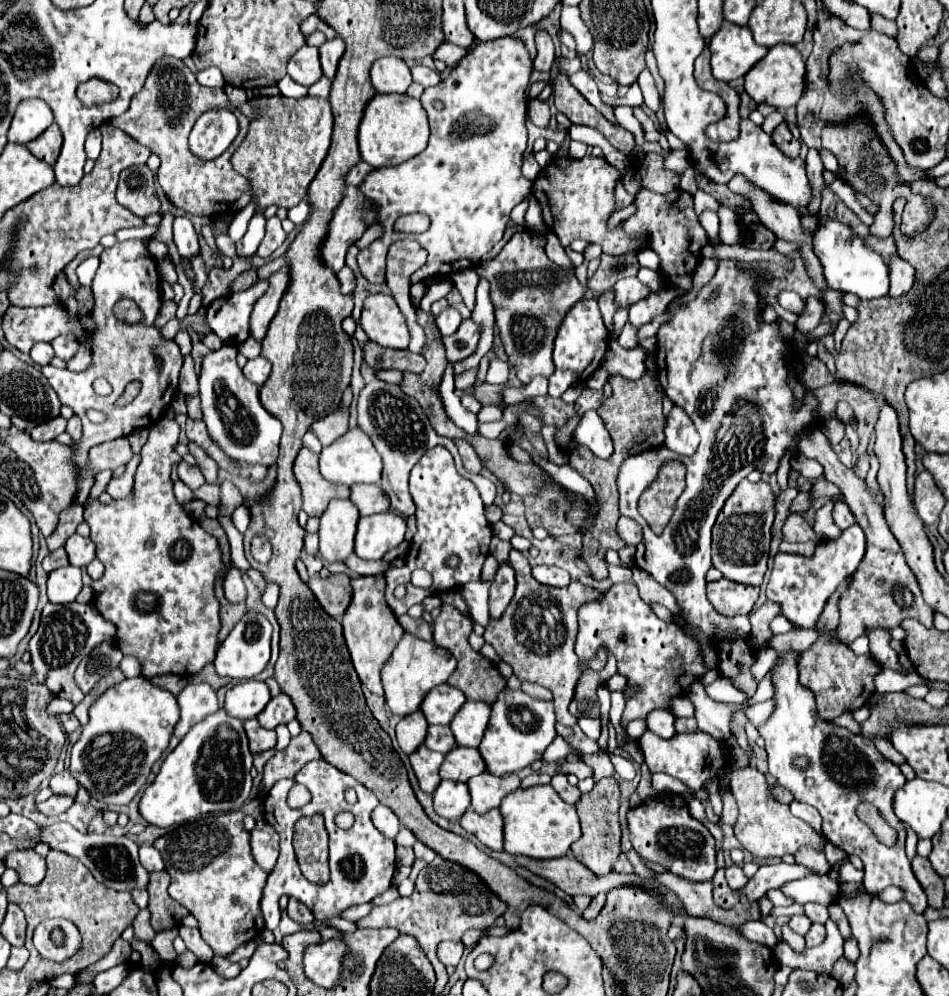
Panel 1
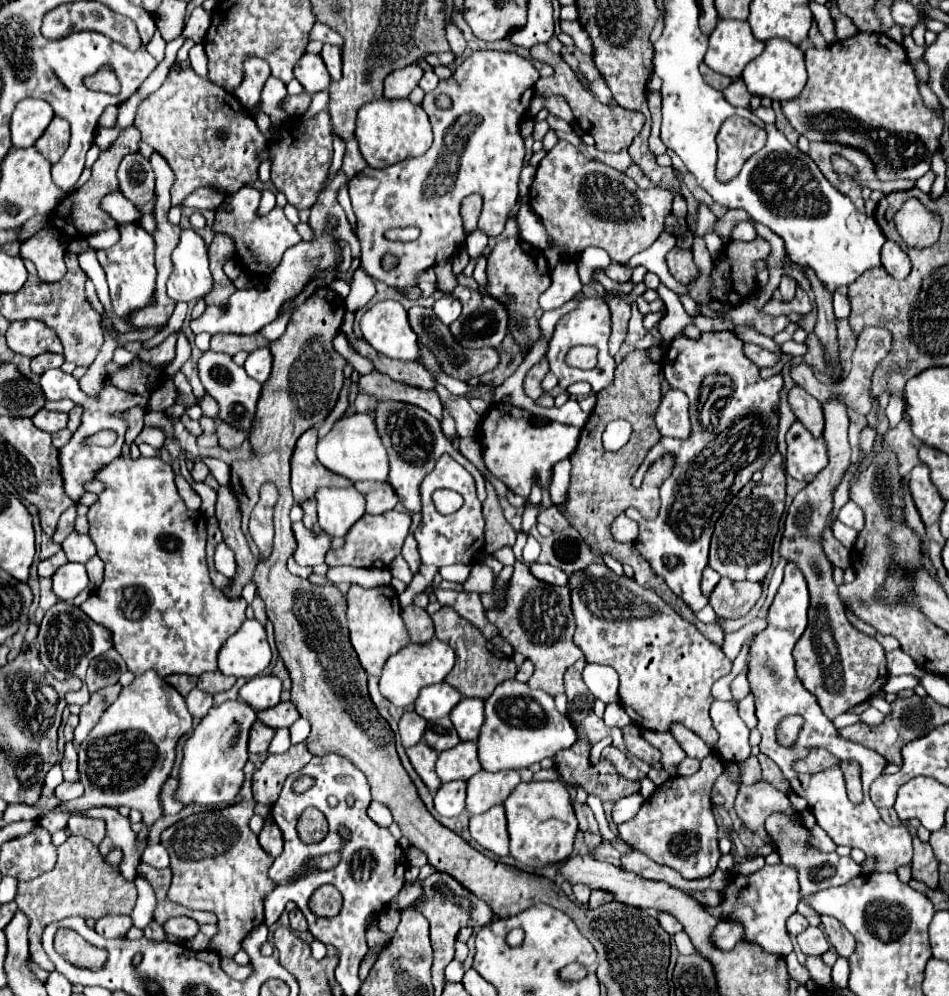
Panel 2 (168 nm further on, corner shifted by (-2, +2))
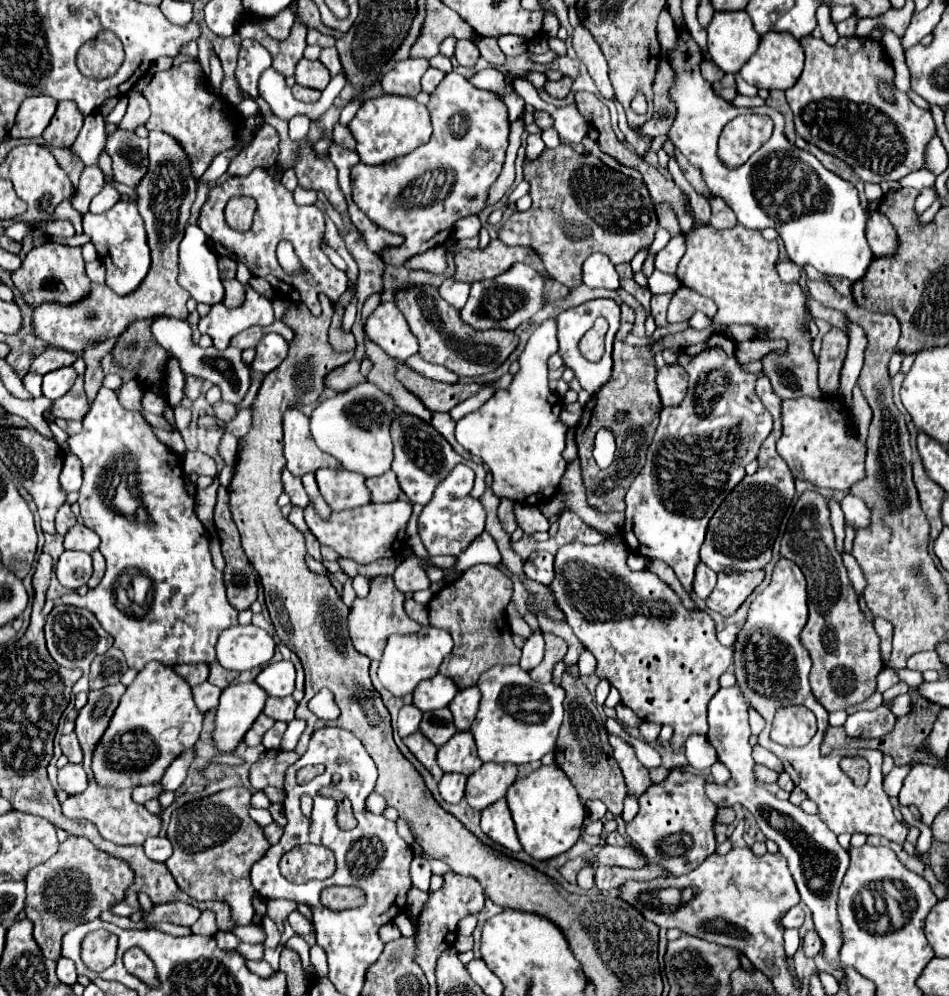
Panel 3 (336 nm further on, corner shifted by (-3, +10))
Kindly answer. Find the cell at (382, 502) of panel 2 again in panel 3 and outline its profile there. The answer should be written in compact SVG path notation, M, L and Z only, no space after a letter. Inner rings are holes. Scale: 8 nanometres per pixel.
M388 471L382 477L372 477L366 479L366 487L370 491L370 501L372 503L390 503L398 499L400 485L396 481L396 473Z

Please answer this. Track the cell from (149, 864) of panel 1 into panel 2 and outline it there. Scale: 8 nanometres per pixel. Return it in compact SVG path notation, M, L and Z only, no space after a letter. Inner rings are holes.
M149 845L143 855L141 855L141 861L151 865L151 867L157 867L157 869L163 869L163 867L169 867L169 855L165 851L163 845Z

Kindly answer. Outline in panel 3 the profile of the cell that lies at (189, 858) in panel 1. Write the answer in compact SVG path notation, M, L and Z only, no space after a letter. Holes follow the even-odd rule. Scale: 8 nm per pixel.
M230 787L178 807L172 813L166 833L174 847L166 867L180 889L196 901L226 901L232 907L232 917L238 925L248 925L252 921L254 891L250 883L250 869L270 849L262 827L250 819L248 809L250 791L246 787Z

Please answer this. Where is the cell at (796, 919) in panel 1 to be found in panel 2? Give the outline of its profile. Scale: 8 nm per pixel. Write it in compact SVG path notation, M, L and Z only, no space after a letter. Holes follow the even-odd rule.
M793 913L789 919L787 919L787 931L791 933L791 935L799 935L799 933L803 933L805 929L807 929L807 919L801 915L801 913Z

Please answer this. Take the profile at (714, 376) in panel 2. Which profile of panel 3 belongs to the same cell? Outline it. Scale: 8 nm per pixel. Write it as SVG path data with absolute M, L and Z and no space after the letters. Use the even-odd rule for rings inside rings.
M712 335L706 343L684 349L678 365L682 365L690 377L688 393L680 405L664 407L660 411L660 425L648 447L646 463L626 493L626 523L629 524L623 530L630 549L644 557L652 555L668 563L682 587L690 591L694 569L700 563L698 549L704 541L708 521L724 497L746 475L746 463L756 459L762 441L772 431L772 417L754 391L758 375L750 375L740 369L734 355L734 343L726 335Z

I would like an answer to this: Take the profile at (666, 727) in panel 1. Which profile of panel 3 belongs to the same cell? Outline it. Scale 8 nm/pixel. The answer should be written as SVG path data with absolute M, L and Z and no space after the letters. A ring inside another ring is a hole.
M692 735L686 741L686 759L688 759L688 765L692 765L698 771L708 769L718 761L716 749L708 745L708 739L704 735Z

